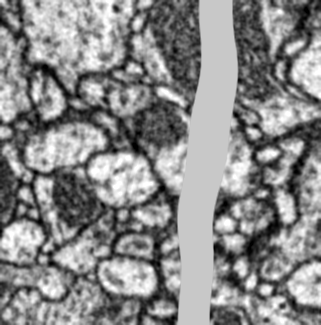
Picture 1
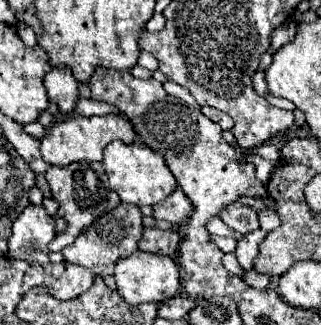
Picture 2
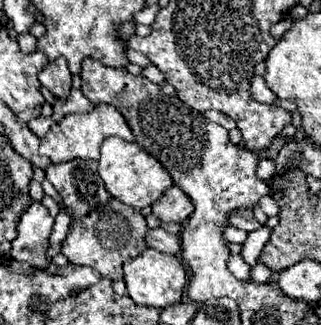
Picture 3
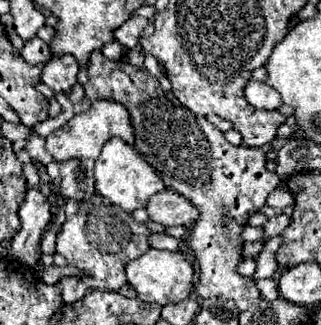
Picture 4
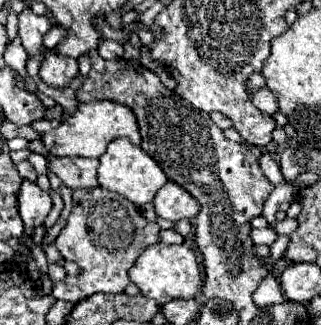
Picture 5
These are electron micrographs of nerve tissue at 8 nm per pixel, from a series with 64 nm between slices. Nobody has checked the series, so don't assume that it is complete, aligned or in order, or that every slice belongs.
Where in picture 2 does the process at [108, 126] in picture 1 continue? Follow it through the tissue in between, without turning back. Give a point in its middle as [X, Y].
[86, 107]

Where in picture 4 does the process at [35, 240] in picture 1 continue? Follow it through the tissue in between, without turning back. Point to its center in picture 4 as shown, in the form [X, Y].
[35, 214]

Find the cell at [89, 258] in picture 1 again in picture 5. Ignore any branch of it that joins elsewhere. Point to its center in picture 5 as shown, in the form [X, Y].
[104, 236]

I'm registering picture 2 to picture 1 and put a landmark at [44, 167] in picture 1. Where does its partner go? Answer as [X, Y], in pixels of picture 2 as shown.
[60, 163]

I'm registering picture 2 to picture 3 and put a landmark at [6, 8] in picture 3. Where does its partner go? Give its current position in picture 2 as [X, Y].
[11, 11]

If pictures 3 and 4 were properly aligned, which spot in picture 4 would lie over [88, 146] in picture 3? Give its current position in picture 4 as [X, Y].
[89, 147]

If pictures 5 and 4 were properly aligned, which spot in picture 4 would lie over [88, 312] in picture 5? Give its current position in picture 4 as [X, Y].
[92, 313]

